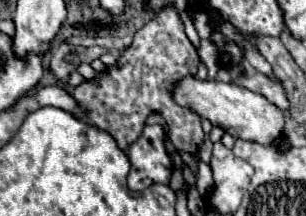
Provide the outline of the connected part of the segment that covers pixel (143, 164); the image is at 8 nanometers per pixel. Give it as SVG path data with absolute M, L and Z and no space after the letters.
M147 125L143 133L127 147L127 157L131 161L129 189L143 191L153 183L169 183L171 161L167 163L167 151L163 145L163 127Z

